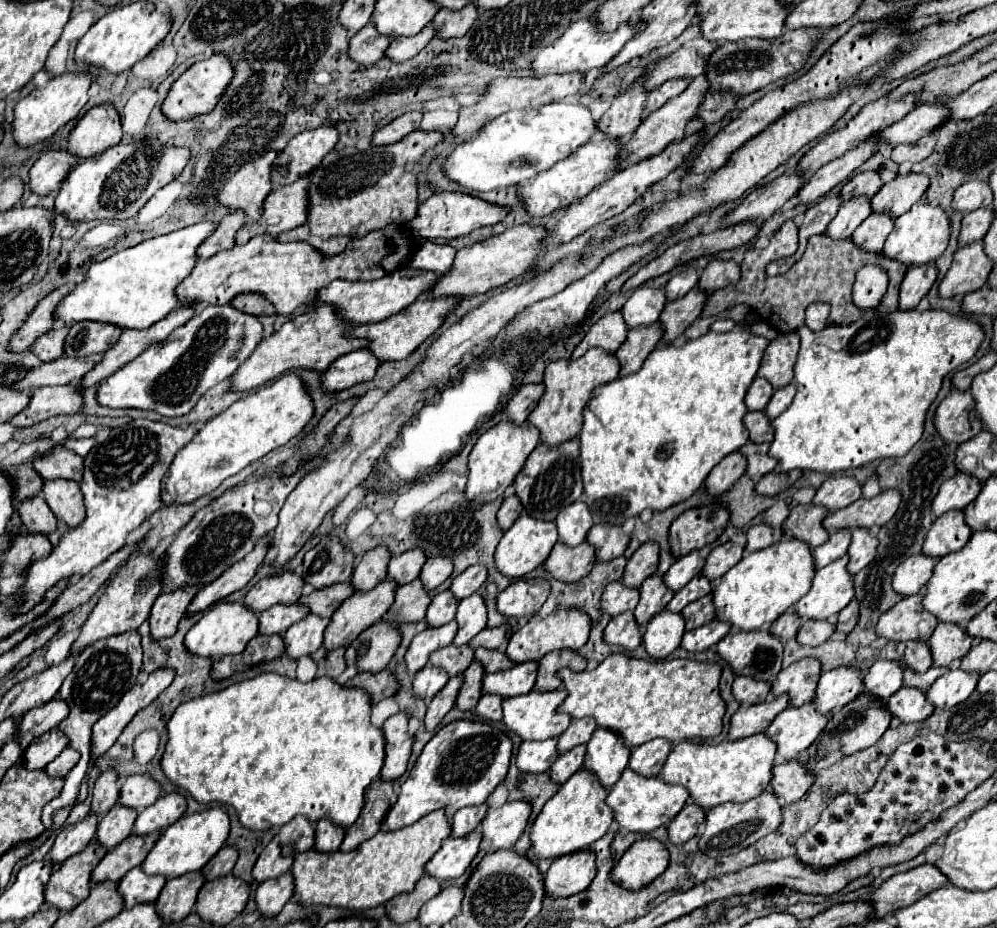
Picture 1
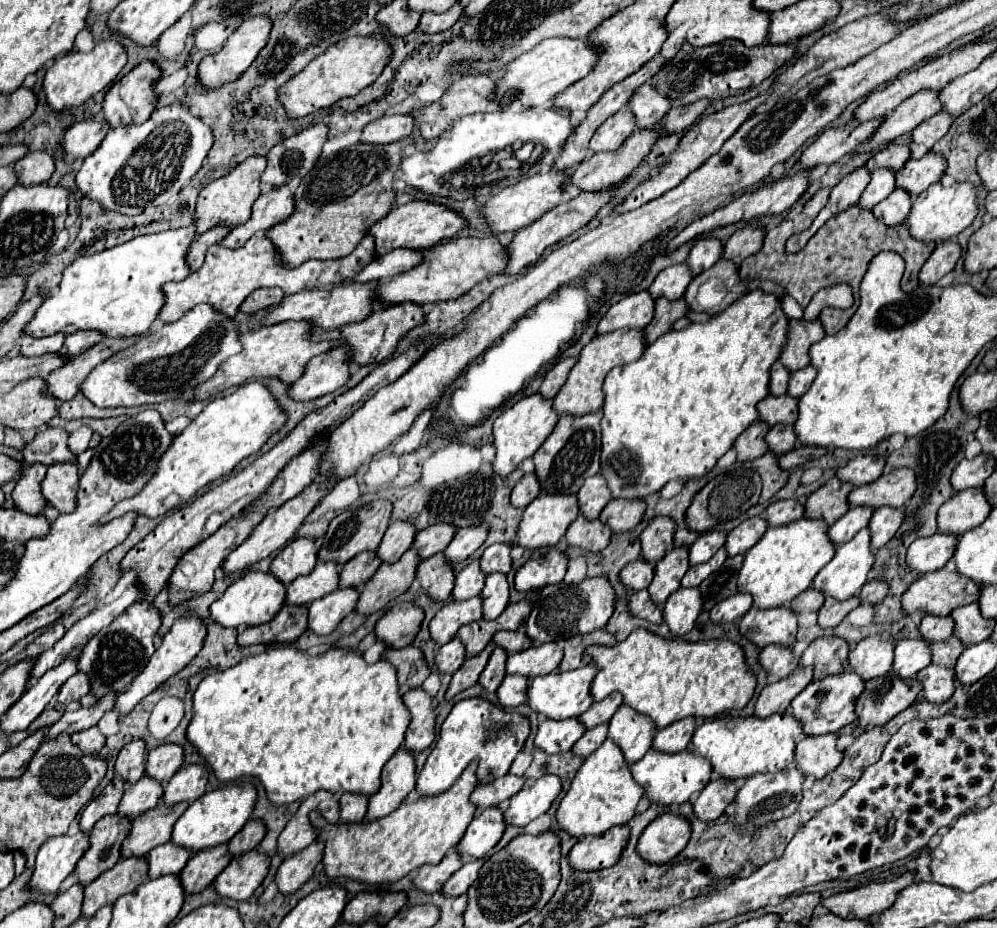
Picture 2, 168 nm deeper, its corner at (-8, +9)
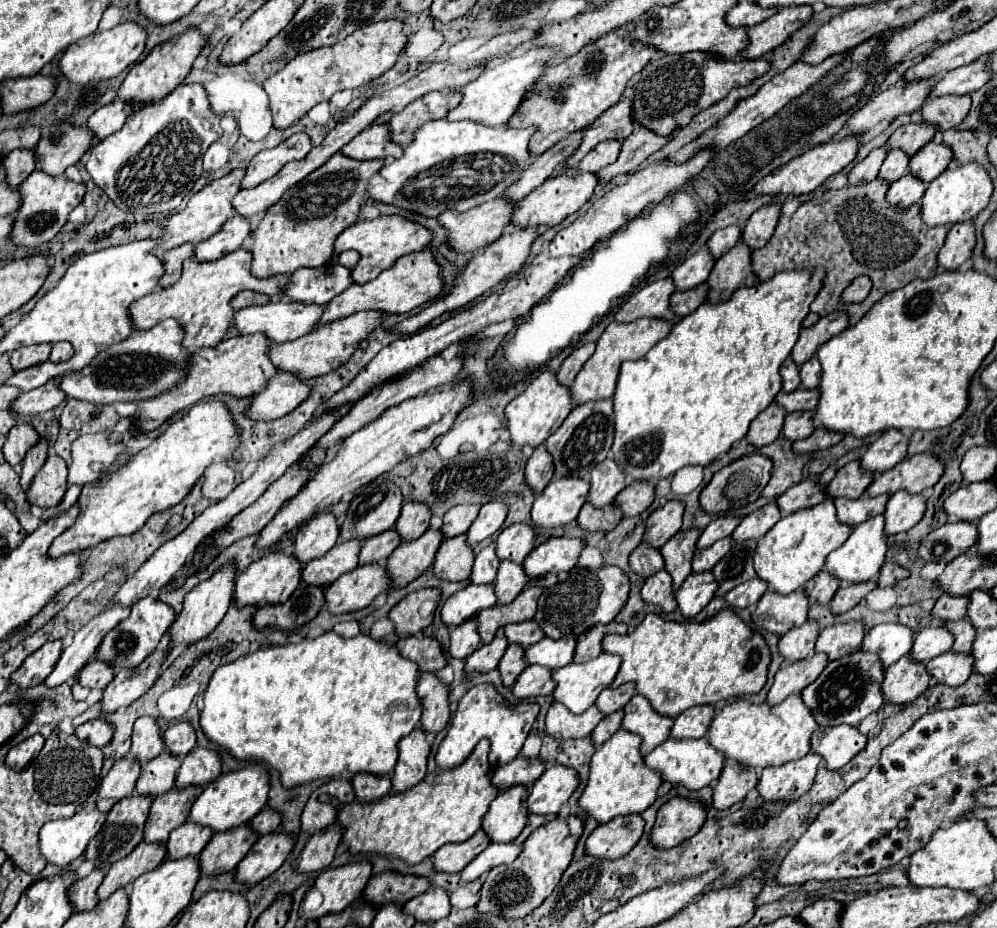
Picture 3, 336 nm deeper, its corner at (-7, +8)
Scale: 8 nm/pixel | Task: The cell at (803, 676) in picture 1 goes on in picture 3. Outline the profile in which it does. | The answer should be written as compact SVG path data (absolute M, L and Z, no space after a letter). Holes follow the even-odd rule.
M862 621L836 623L820 631L820 637L816 641L816 651L824 651L826 655L830 655L830 661L834 661L840 659L842 655L856 651L862 645L864 635L866 635L866 625Z

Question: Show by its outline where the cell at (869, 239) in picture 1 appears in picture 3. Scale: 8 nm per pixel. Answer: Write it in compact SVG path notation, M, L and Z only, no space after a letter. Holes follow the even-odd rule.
M906 173L904 177L900 177L898 181L894 181L890 185L888 201L902 205L902 207L910 207L912 203L916 203L924 195L924 189L926 189L926 185L918 177Z

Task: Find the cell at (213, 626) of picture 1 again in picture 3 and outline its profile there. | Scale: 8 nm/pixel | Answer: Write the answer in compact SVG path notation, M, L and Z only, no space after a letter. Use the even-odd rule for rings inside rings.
M272 551L258 561L250 563L250 567L236 579L236 593L234 599L240 607L246 605L264 605L264 603L284 603L292 595L292 591L298 587L302 575L302 563L286 551Z

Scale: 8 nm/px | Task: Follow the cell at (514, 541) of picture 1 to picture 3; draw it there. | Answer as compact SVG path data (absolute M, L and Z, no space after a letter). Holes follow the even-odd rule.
M554 477L548 487L536 495L532 507L532 525L534 527L564 527L578 517L580 507L586 503L590 491L590 483L582 477Z

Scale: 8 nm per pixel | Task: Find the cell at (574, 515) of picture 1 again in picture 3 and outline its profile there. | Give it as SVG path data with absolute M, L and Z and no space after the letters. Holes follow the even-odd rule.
M604 459L600 465L592 469L592 487L590 487L590 497L588 501L594 503L596 507L610 505L614 497L626 487L626 475L624 469L612 459Z

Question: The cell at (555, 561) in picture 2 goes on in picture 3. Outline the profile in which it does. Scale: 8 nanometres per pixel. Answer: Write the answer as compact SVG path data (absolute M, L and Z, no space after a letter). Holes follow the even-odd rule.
M550 537L536 545L534 551L524 559L524 569L528 577L544 577L546 573L570 571L586 543L576 537Z

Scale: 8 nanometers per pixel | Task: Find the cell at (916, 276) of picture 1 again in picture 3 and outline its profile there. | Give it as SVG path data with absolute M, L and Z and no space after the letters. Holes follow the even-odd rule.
M974 221L952 225L946 243L938 255L938 265L942 269L958 269L966 259L970 259L976 245Z

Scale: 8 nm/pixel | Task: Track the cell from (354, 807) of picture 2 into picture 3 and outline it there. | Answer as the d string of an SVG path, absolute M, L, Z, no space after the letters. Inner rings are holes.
M356 773L352 783L354 783L354 791L356 791L356 799L360 801L372 801L372 799L380 799L384 797L392 783L390 783L392 775L374 775L374 773Z

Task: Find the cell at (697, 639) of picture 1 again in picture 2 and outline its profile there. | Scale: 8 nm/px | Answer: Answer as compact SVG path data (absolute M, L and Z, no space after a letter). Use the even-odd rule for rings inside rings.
M733 594L725 598L725 602L717 602L717 606L709 612L713 624L729 624L739 620L751 608L749 594Z

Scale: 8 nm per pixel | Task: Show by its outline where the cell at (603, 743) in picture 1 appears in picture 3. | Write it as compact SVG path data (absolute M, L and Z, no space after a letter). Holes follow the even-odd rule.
M634 695L630 703L624 707L624 721L622 727L626 731L638 733L642 741L642 755L648 755L654 751L660 743L664 743L670 737L674 719L660 715L652 709L650 701L644 695Z

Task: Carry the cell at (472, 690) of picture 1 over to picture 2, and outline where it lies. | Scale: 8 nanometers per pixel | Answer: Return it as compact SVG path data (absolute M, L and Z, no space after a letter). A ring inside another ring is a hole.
M495 648L493 654L489 656L489 662L479 676L479 684L487 692L495 692L497 686L501 684L501 680L505 678L505 658L507 658L507 654L501 648Z

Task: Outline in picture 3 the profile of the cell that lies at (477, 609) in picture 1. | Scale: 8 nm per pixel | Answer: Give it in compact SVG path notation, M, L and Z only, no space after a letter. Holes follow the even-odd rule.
M508 559L500 563L498 577L494 581L498 603L506 605L506 603L514 601L526 585L528 585L528 575L526 575L526 571L520 563L514 563L514 561L508 561Z

